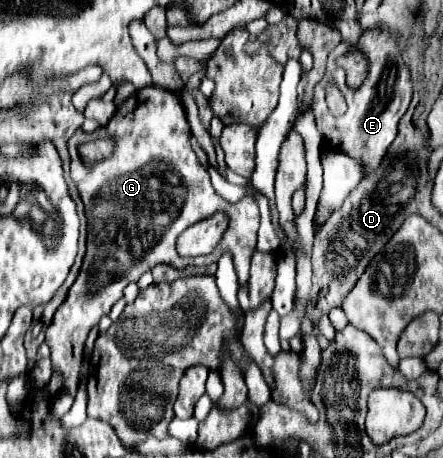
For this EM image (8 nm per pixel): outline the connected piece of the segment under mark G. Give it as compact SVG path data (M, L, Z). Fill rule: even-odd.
M151 85L121 103L107 127L95 129L93 133L83 133L79 129L69 139L71 179L77 183L79 195L85 203L89 235L97 235L97 249L107 249L107 257L89 255L85 259L67 299L57 309L53 323L47 327L45 341L51 347L53 367L65 377L65 391L73 397L77 393L83 347L89 329L111 311L111 307L123 297L123 289L129 283L137 283L139 277L155 265L167 263L175 269L207 267L209 263L217 263L219 257L229 251L233 255L239 283L247 283L259 229L259 209L249 197L233 205L233 217L225 233L225 239L231 237L231 249L215 249L207 259L177 259L175 241L179 233L193 223L211 217L215 211L229 207L229 203L215 193L209 171L197 161L189 137L191 131L181 99L175 93ZM99 137L115 141L111 157L91 165L83 163L79 157L79 145ZM171 183L181 185L173 187Z

